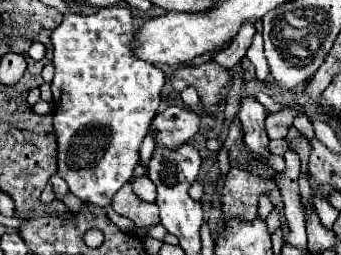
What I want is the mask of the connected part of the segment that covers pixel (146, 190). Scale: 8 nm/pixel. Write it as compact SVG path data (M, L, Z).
M147 175L133 179L133 192L139 199L145 199L147 203L153 203L155 195L157 195L153 181Z

